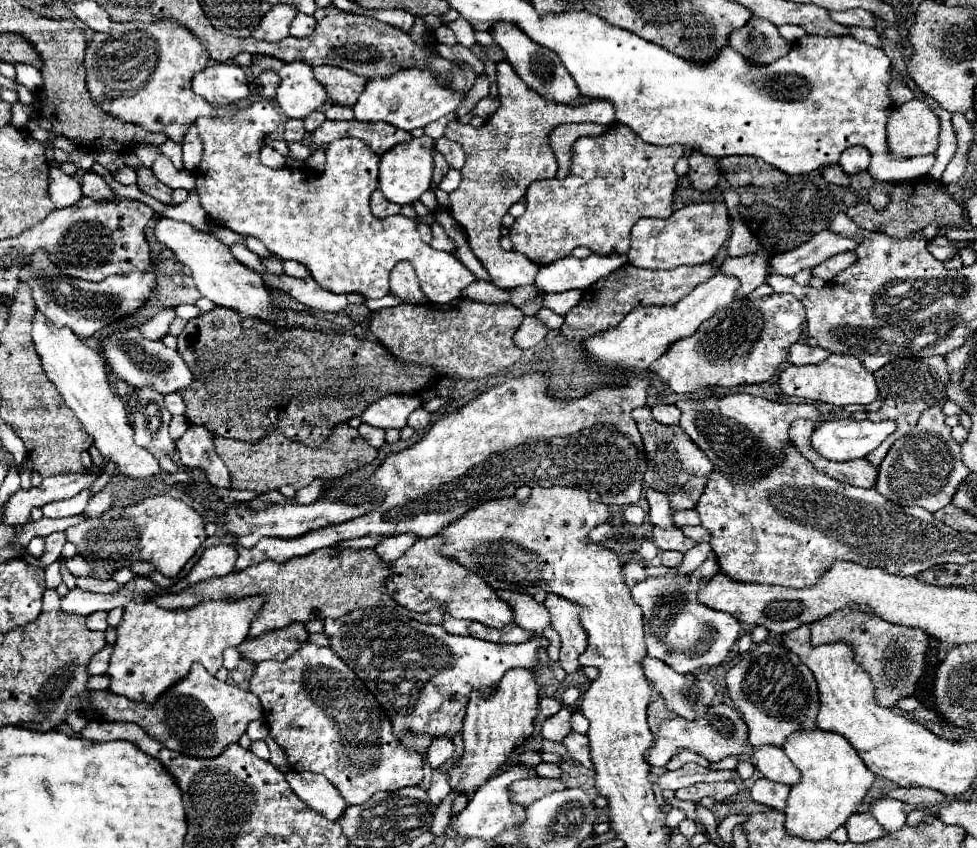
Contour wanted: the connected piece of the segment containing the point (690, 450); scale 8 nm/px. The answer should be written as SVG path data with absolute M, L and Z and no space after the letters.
M649 407L635 409L633 419L637 421L637 427L643 435L643 445L645 445L645 455L647 455L647 471L643 477L645 487L655 489L663 495L675 495L685 487L689 479L705 477L707 473L713 471L713 465L707 459L707 455L701 453L695 447L695 443L691 443L691 439L679 425L663 425L655 421Z

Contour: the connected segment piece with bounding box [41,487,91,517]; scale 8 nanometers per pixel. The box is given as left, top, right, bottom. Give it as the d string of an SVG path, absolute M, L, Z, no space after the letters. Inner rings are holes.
M91 487L77 493L75 497L71 499L65 499L65 501L55 501L55 503L49 503L49 505L43 505L43 515L45 517L71 517L71 515L77 515L81 513L87 503L89 503L89 496L91 495Z

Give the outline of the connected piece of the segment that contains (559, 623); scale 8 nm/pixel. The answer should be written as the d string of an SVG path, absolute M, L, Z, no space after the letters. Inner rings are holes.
M549 593L545 599L545 607L551 613L553 627L561 635L561 653L559 653L559 665L573 673L577 669L579 659L579 617L581 607L575 605L569 599L563 599L559 595Z

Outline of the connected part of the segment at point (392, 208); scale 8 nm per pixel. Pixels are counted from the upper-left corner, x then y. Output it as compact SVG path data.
M379 189L373 191L373 195L371 195L371 213L375 217L383 219L383 217L389 217L389 215L397 215L399 209L401 209L401 205L395 205L395 203L387 201Z

